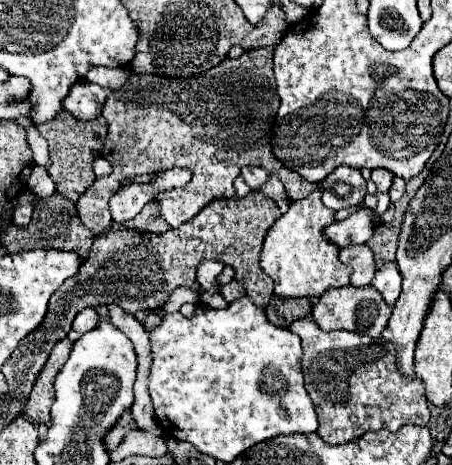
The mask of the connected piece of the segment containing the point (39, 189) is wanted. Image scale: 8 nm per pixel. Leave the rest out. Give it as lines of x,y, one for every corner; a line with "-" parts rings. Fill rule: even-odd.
35,165
31,175
29,175
29,183
27,183
27,189
31,193
35,193
37,197
51,197
55,193
55,183
53,179
49,177
47,169
41,167
41,165

